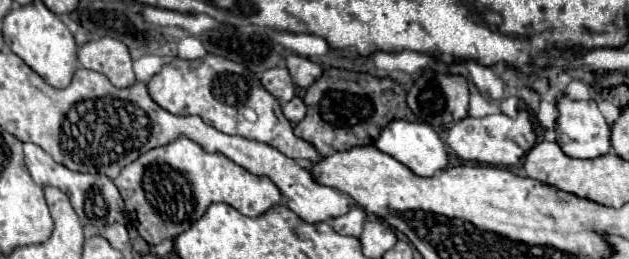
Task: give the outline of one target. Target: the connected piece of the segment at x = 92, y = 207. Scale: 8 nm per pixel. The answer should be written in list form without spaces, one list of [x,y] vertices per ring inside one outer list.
[[[25,144],[25,164],[29,174],[33,176],[33,180],[39,186],[55,186],[59,190],[63,190],[71,204],[73,210],[77,212],[77,216],[81,218],[83,224],[89,226],[97,226],[99,230],[105,226],[111,226],[115,222],[125,224],[127,222],[127,212],[125,212],[125,204],[121,200],[121,194],[117,190],[117,186],[113,184],[113,180],[109,180],[107,176],[101,174],[85,174],[85,172],[73,172],[69,168],[65,168],[63,164],[57,164],[43,148],[39,148],[37,144]]]

